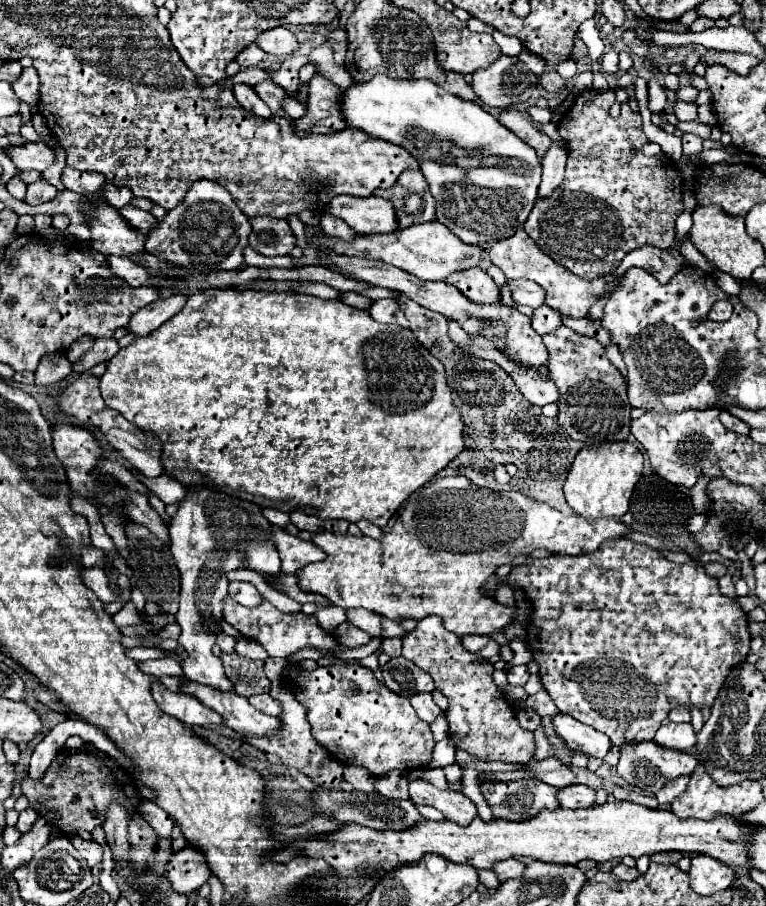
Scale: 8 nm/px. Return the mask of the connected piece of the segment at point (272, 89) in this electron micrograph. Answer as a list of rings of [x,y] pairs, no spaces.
[[[262,81],[262,83],[254,85],[254,91],[256,91],[256,95],[270,107],[272,113],[276,113],[276,111],[280,109],[282,99],[288,97],[288,95],[284,93],[284,89],[282,89],[280,85],[272,83],[272,81]]]

